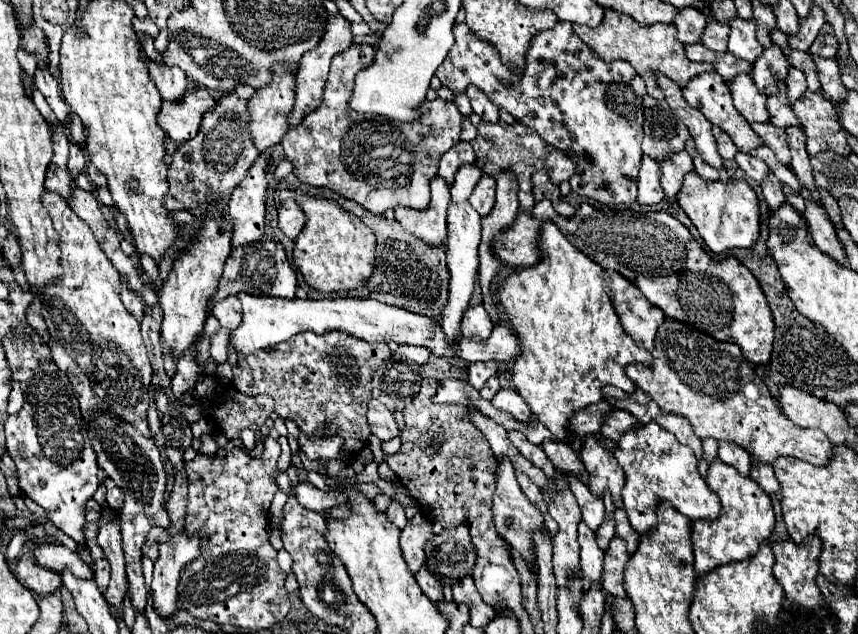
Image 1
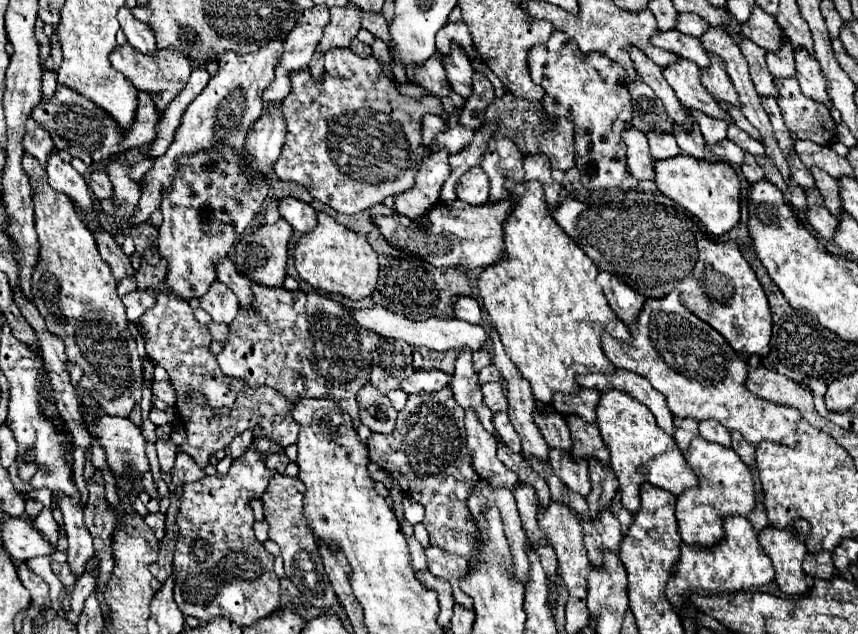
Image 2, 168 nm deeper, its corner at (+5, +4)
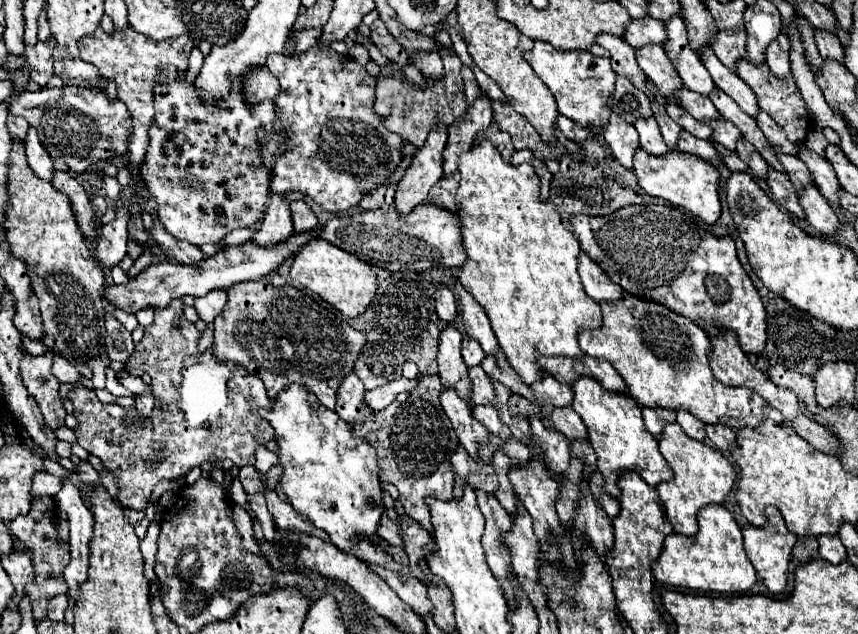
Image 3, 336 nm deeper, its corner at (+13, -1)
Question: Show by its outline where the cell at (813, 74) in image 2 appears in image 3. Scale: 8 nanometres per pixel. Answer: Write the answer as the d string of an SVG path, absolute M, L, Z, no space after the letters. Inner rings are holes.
M780 33L768 47L768 51L764 51L766 55L766 65L770 67L770 71L778 77L788 77L790 75L790 59L788 59L788 49L790 49L790 41L788 37L784 37L784 33Z

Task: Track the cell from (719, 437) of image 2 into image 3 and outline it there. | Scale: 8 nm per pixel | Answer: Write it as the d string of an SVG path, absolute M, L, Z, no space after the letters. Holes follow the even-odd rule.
M676 409L676 421L678 421L678 425L680 425L690 437L700 439L700 441L706 439L706 431L704 431L706 425L700 423L696 417L692 417L686 409Z

